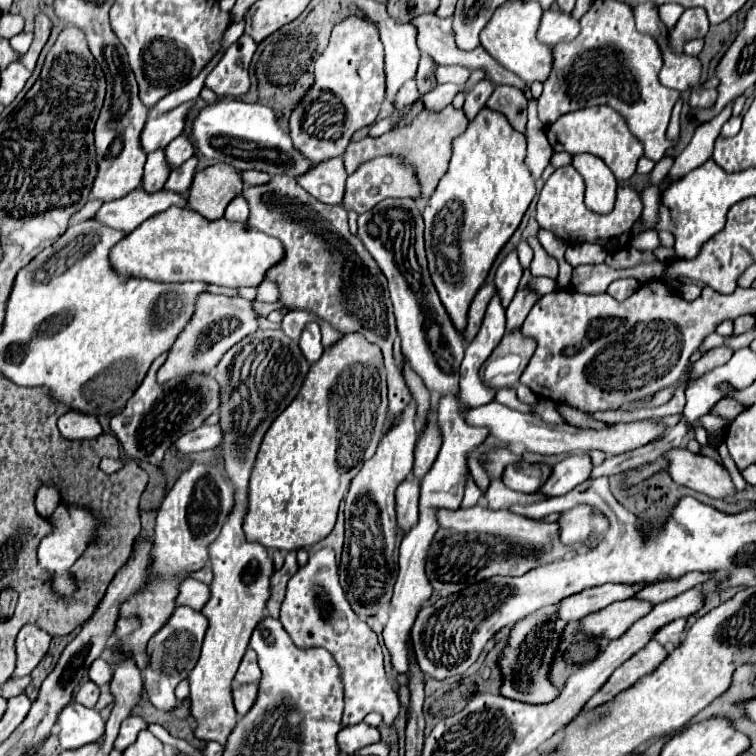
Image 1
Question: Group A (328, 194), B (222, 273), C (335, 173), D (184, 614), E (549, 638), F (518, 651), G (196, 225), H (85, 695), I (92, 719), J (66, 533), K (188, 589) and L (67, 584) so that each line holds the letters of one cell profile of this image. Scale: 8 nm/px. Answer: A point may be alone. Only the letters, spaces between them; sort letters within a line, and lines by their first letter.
A C
B G
D
E F
H
I
J L
K

